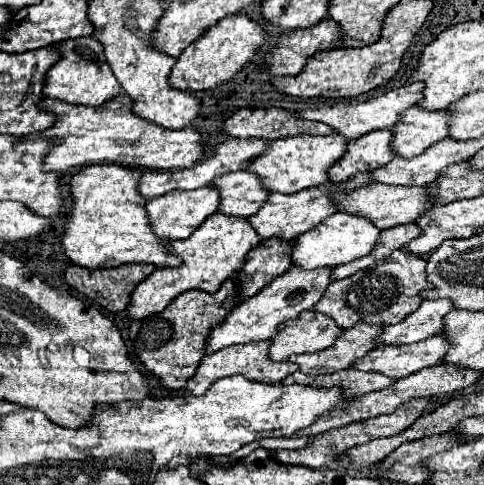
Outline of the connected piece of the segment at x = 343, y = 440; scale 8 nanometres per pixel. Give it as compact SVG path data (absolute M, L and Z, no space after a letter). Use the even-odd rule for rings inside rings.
M353 422L343 428L333 428L317 434L301 450L275 450L275 460L281 464L295 464L305 468L327 468L331 462L339 464L339 456L361 442L371 440L365 422Z

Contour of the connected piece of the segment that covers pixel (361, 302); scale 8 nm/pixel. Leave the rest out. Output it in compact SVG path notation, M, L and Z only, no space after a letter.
M395 250L393 254L389 254L389 258L373 264L365 272L361 270L349 278L331 282L329 290L325 290L321 302L317 302L313 310L333 318L341 328L349 328L357 322L381 326L397 324L413 310L417 310L417 306L421 304L419 292L431 286L425 278L425 266L427 262L421 256L413 256L405 250Z

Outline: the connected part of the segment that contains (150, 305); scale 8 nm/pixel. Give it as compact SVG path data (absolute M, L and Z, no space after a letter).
M217 212L211 214L187 240L177 240L169 244L169 254L181 256L181 266L157 268L149 278L145 278L145 282L139 282L139 286L135 286L129 306L125 310L127 318L143 320L155 312L161 312L175 296L193 288L203 292L217 292L219 286L227 278L231 278L235 270L239 270L241 262L245 262L247 252L255 248L259 240L261 238L245 218L231 218Z

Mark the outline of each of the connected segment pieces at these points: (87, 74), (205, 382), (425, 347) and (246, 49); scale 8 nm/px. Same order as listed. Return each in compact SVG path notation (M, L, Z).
M93 36L65 40L65 42L55 44L55 48L59 50L61 58L49 68L49 72L45 76L43 96L57 98L57 100L69 102L69 104L101 106L103 102L111 100L113 96L117 96L121 92L121 86L105 60L103 46Z
M263 340L263 342L249 342L249 344L237 344L237 346L227 346L215 354L209 354L201 360L199 368L195 370L193 378L189 378L187 382L187 390L193 394L193 396L203 396L207 392L207 388L219 380L219 378L225 378L225 376L235 376L235 374L241 374L245 378L251 378L253 382L265 382L265 384L277 384L281 382L283 378L287 378L289 374L293 374L297 370L297 364L285 360L285 362L273 362L269 360L269 344L271 340Z
M443 334L429 336L417 344L401 346L377 346L365 358L353 364L353 368L363 372L379 372L389 378L405 378L413 372L419 372L427 366L443 362L443 356L449 348L449 342Z
M247 16L223 18L221 24L205 30L203 38L197 38L197 42L191 42L181 52L181 56L177 58L169 74L169 84L173 84L173 88L181 92L187 92L187 90L197 92L197 90L215 88L227 82L229 78L233 78L235 72L241 72L241 68L251 62L253 52L257 52L265 40L267 40L267 34L263 26L249 20Z

